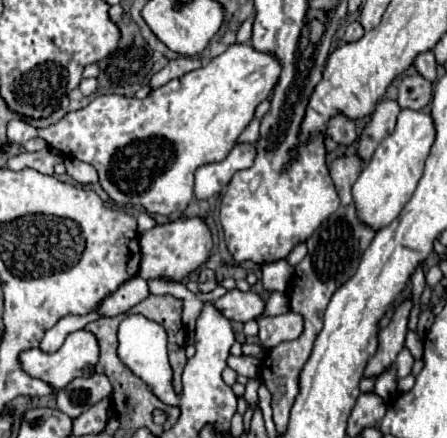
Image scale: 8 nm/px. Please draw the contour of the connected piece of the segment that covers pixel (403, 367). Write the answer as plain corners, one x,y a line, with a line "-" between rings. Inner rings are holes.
404,348
404,350
398,354
398,358
396,358
398,378
404,378
404,376
408,376
408,374
410,374
410,370
412,370
412,362
414,362
414,358
412,358
410,350
408,350
408,348

